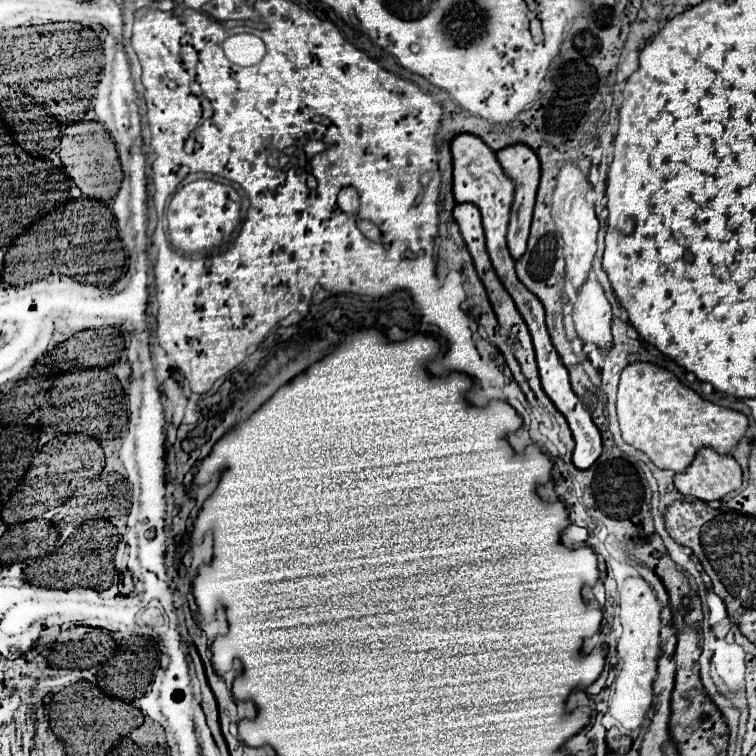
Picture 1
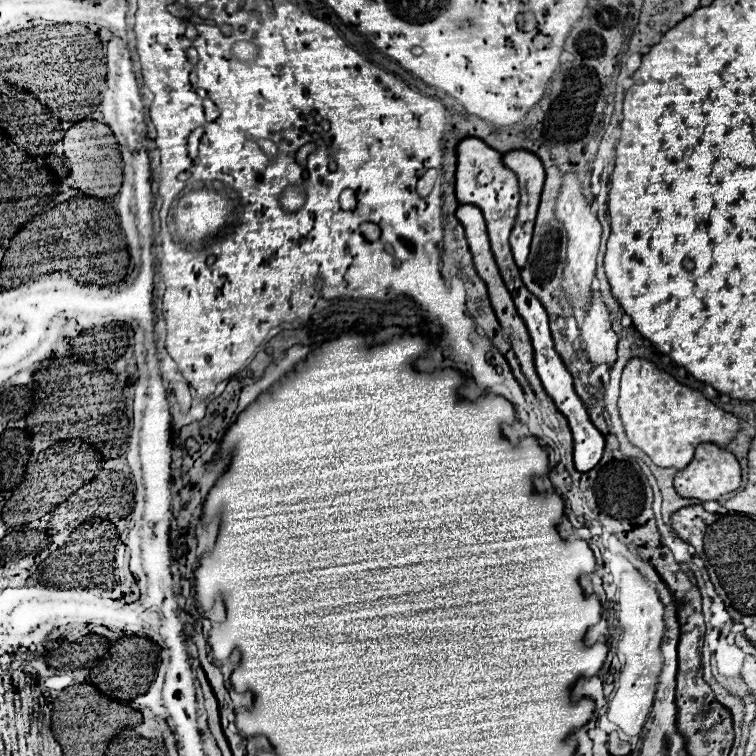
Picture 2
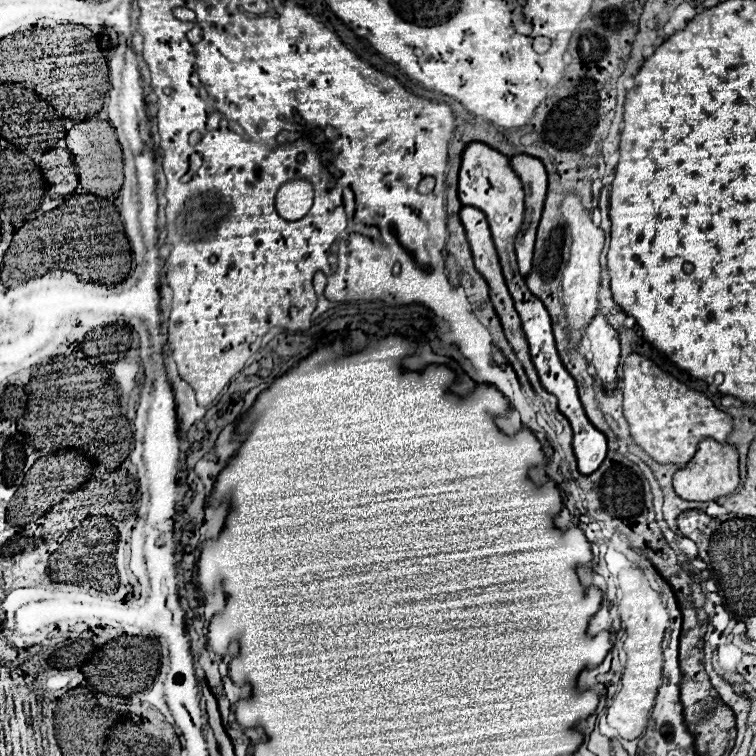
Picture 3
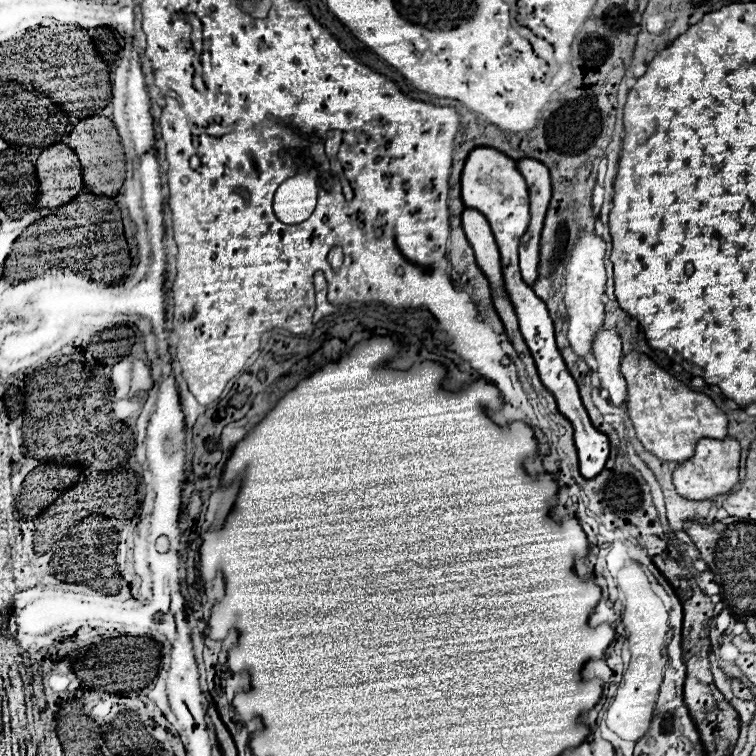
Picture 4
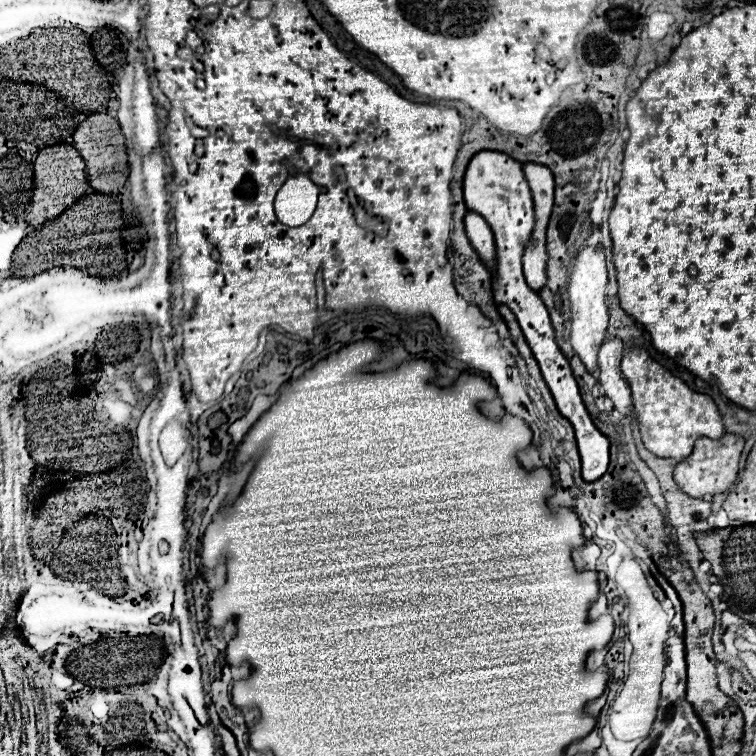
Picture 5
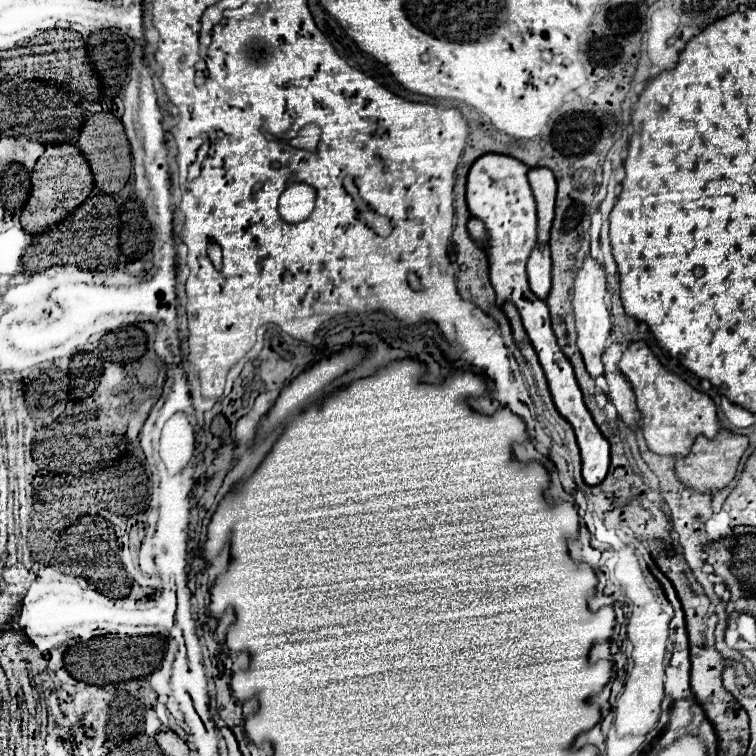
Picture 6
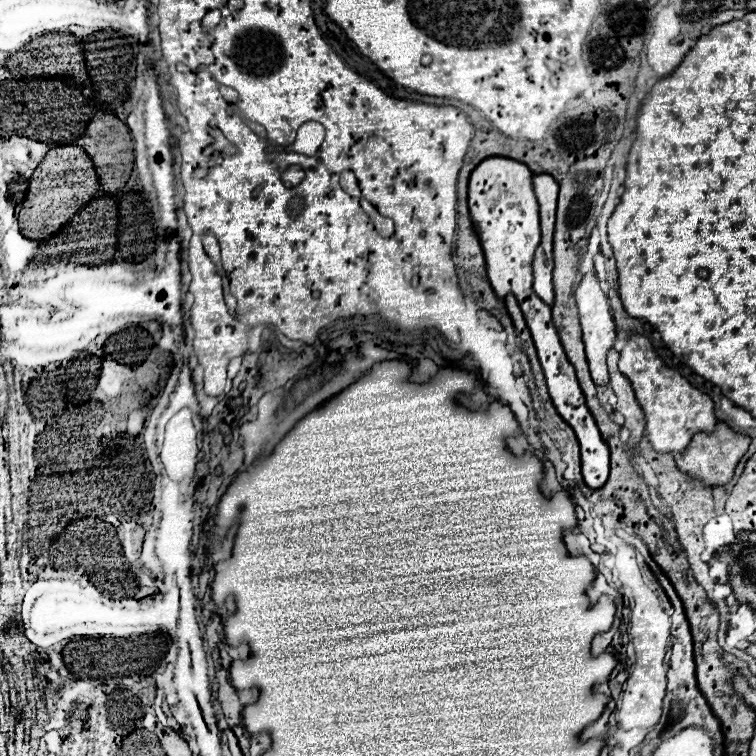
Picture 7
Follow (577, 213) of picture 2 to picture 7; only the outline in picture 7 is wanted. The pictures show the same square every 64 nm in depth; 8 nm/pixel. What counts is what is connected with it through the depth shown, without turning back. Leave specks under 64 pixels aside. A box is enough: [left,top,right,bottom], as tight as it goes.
[574,270,616,384]

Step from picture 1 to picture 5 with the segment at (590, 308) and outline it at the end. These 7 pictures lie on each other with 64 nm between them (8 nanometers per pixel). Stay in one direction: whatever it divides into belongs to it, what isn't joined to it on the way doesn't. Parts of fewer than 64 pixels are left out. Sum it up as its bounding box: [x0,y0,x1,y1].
[598,336,632,416]

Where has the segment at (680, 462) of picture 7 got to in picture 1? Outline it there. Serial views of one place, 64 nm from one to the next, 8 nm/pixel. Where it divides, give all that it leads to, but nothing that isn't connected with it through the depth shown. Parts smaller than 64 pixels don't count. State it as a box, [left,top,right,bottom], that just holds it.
[674,448,742,502]

